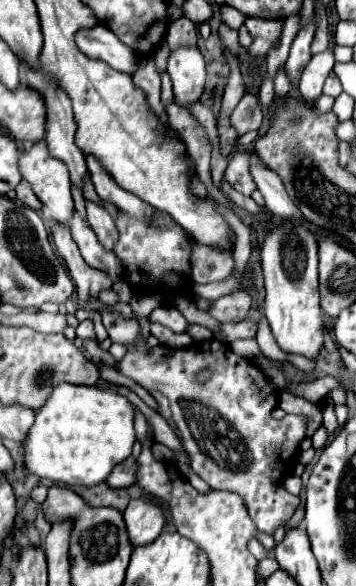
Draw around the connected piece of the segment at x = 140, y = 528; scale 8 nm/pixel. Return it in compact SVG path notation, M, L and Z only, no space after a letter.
M132 499L124 509L124 521L130 543L134 547L152 543L166 525L162 505L158 501L148 499Z

